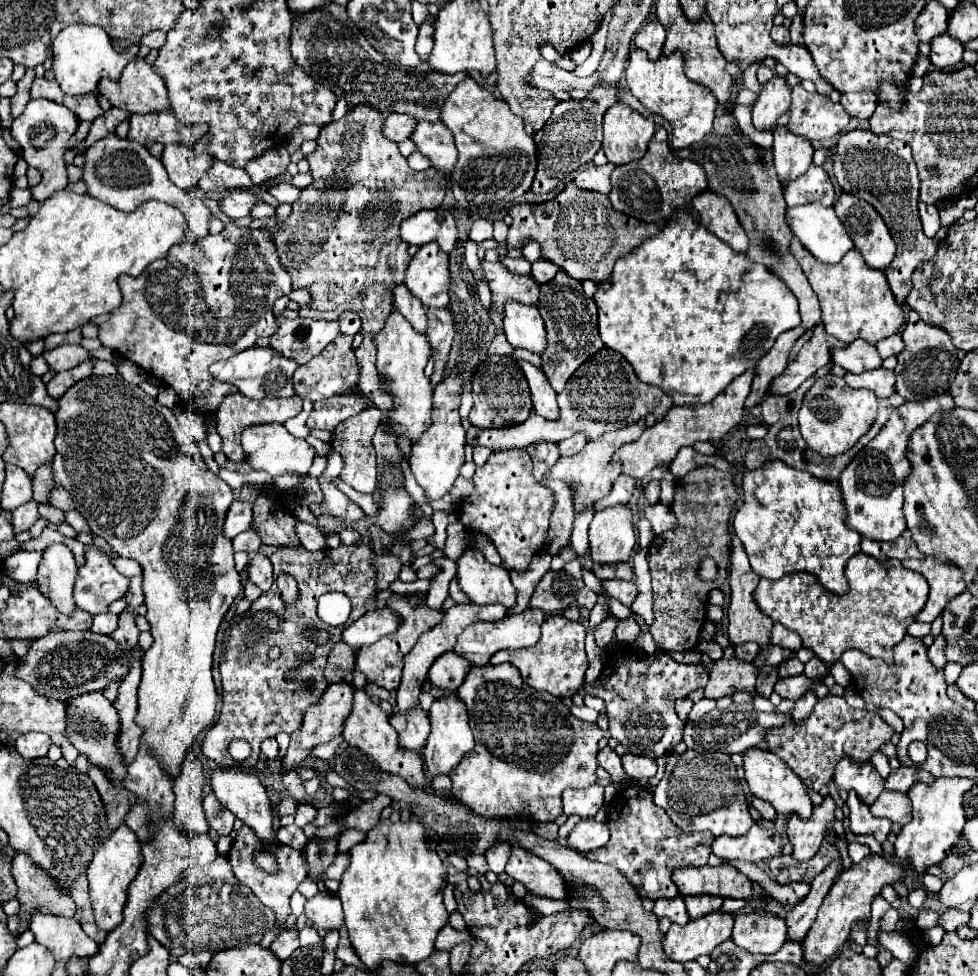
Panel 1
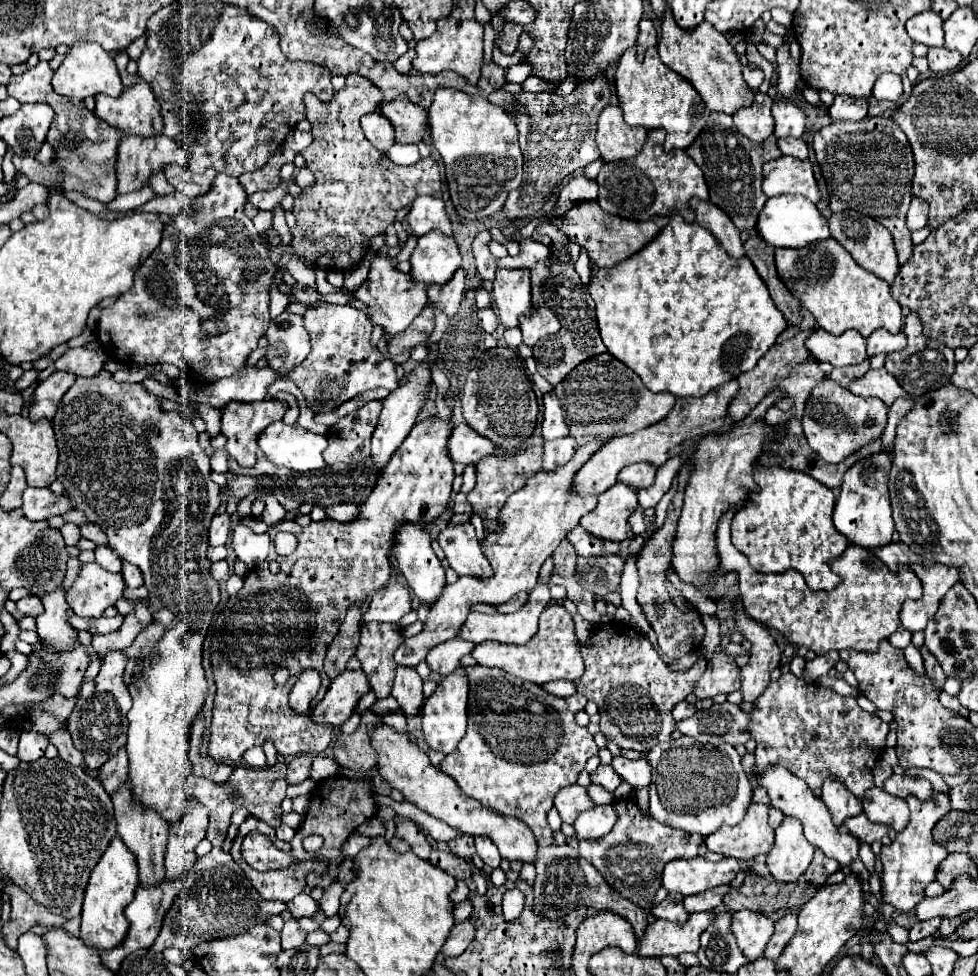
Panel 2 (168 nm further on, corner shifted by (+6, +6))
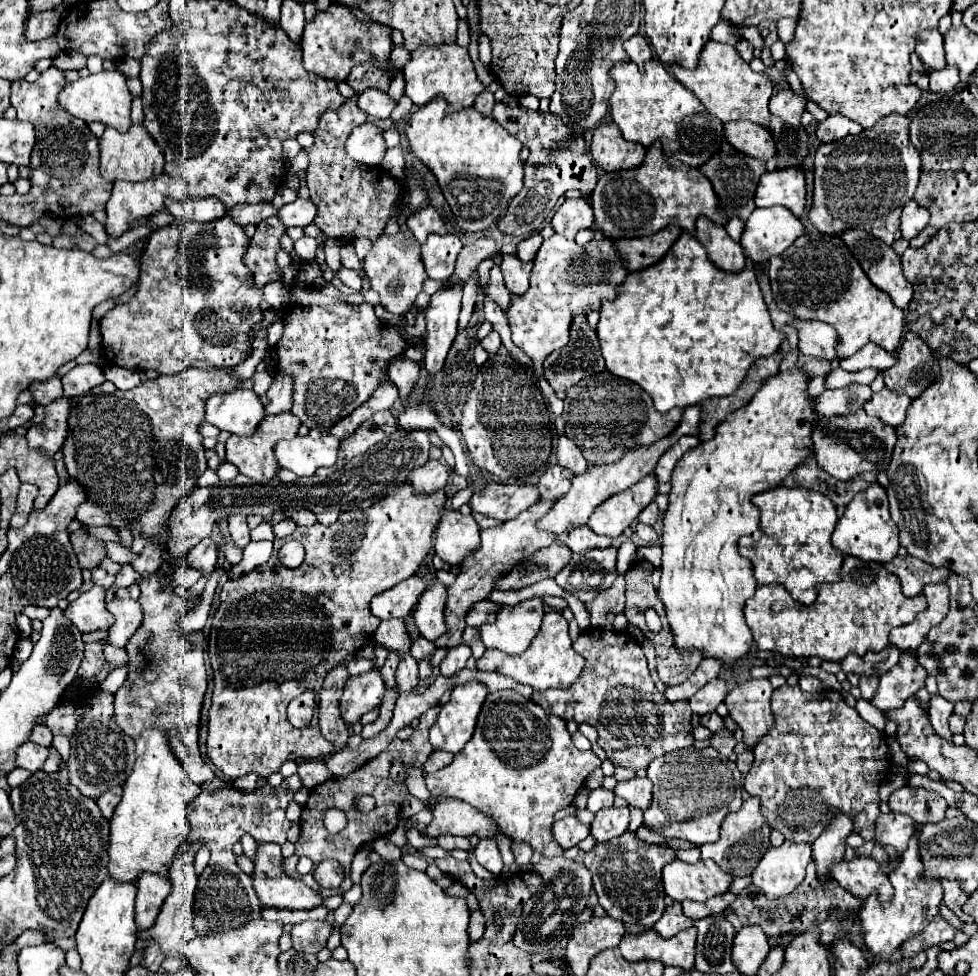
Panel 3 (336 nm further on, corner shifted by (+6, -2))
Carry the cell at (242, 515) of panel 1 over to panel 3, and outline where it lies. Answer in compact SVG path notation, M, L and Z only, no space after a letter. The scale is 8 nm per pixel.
M203 539L197 547L193 547L191 549L191 553L189 553L189 563L193 565L193 567L201 567L205 573L211 573L213 571L213 567L215 567L215 563L217 563L217 545L213 543L213 539Z

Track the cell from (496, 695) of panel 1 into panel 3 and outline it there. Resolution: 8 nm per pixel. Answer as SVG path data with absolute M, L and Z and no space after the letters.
M505 689L499 699L485 699L477 717L475 733L463 747L463 751L455 755L453 763L441 771L429 773L425 781L431 795L461 799L493 817L493 821L501 827L501 831L505 831L505 835L529 843L533 851L541 853L543 857L557 857L563 855L563 849L553 839L553 813L571 805L577 789L597 767L601 767L601 759L593 751L581 751L573 745L565 719L547 713L543 707L539 707L531 699L525 699L517 691Z

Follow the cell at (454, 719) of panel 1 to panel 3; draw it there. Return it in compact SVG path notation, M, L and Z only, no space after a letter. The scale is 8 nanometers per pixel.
M479 681L457 685L451 691L451 699L441 707L437 721L429 729L429 743L433 749L443 749L449 753L461 751L473 735L485 695L487 687Z

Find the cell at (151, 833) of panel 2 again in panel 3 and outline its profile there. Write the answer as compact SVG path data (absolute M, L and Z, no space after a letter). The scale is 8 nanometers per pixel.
M145 871L145 873L139 873L135 885L139 889L137 901L135 901L135 921L139 931L143 931L153 927L159 915L159 909L171 891L171 881L165 875Z

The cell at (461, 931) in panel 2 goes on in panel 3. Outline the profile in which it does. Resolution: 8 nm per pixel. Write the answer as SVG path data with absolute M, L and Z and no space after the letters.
M475 911L475 913L471 913L471 921L469 921L469 939L471 939L471 943L475 943L475 941L479 941L481 937L483 937L483 931L485 931L485 919L483 919L483 915L479 913L479 911Z

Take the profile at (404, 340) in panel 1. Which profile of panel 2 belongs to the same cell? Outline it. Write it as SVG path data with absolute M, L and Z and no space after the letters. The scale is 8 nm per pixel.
M377 255L371 261L367 283L363 283L355 291L355 295L359 297L359 301L369 305L371 321L381 325L383 331L389 333L389 337L393 337L395 333L407 329L409 323L423 311L423 307L427 303L425 291L427 291L427 287L421 287L421 283L413 283L413 279L409 279L409 273L401 273L389 257Z

